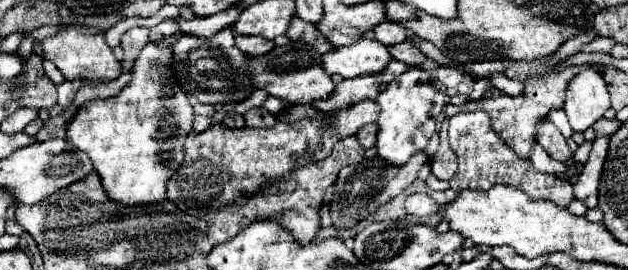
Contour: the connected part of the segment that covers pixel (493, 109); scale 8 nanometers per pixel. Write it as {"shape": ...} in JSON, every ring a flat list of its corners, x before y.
{"shape":[[575,65,575,67,567,67,565,71,553,73,553,75,545,75,539,79,531,79,525,83,525,89,521,91,521,95,517,97,509,97,507,93,501,93,493,87,489,87,485,91,485,95,477,101,477,107,487,111,491,115,491,127,497,131,497,135,519,155,529,159,531,157,531,149,537,143,537,133,533,133,533,129,537,129,537,121,541,121,541,117,547,117,551,109,563,109,563,101,565,101,565,89,569,87,569,81,583,69,585,65]]}

